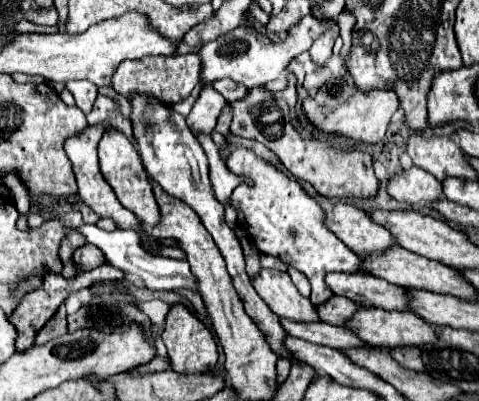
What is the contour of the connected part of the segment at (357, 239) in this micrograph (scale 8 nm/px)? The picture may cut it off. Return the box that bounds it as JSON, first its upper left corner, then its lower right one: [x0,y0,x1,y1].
[325,203,395,253]

